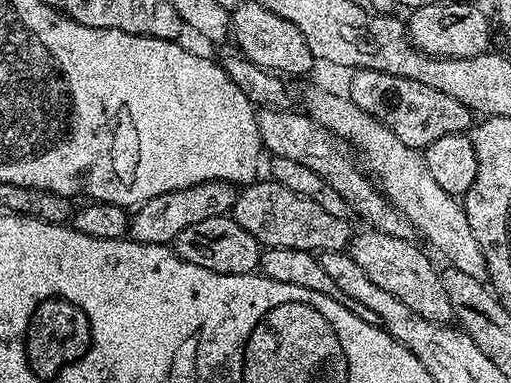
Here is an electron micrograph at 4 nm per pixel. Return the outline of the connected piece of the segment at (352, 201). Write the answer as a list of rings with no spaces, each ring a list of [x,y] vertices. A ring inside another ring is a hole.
[[[264,108],[256,115],[260,145],[269,155],[294,160],[310,168],[310,172],[318,172],[325,186],[334,188],[342,200],[346,200],[349,211],[360,218],[365,218],[367,225],[378,232],[386,232],[390,236],[411,239],[414,231],[411,224],[388,203],[388,198],[379,190],[377,183],[362,169],[353,151],[342,144],[341,139],[331,134],[326,128],[316,125],[307,113],[291,114],[288,108]]]

